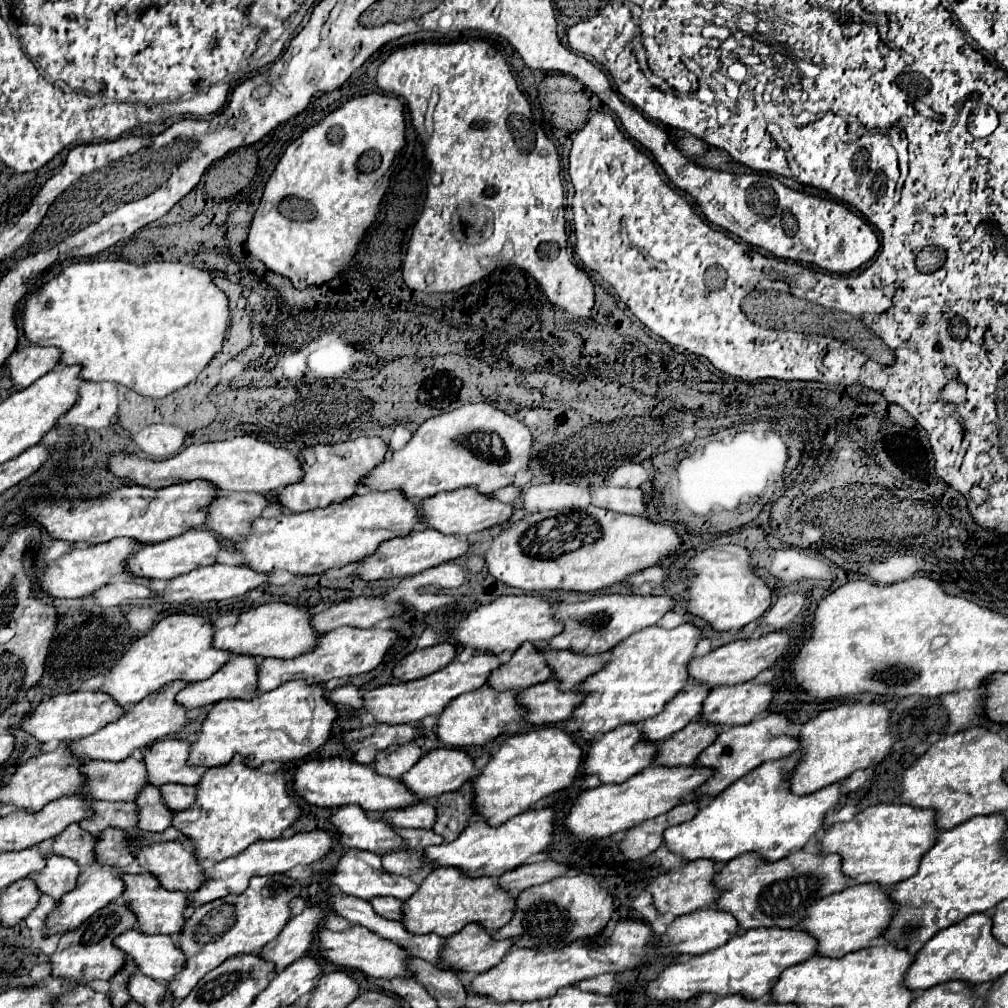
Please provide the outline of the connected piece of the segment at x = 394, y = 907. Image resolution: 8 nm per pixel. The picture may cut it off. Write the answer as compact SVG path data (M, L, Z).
M377 896L373 900L369 900L369 904L373 906L373 910L387 918L387 920L399 920L401 918L401 900L393 900L391 896Z

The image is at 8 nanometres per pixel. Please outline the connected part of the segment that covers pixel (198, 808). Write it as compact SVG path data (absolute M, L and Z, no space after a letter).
M233 760L227 766L209 768L201 776L195 802L185 810L173 812L171 826L191 842L193 854L199 862L221 862L229 856L237 856L257 840L281 838L299 814L301 810L289 796L281 772L263 774L257 768L241 764L241 760Z

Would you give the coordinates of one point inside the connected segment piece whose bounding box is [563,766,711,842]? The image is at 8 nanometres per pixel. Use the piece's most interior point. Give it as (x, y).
(598, 813)

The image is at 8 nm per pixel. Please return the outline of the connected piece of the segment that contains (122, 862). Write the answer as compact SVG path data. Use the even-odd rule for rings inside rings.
M107 828L105 832L99 832L95 836L95 860L99 860L105 866L123 870L127 864L133 862L133 854L129 850L131 842L127 842L127 848L125 844L115 844L115 842L127 842L125 832L115 828Z

